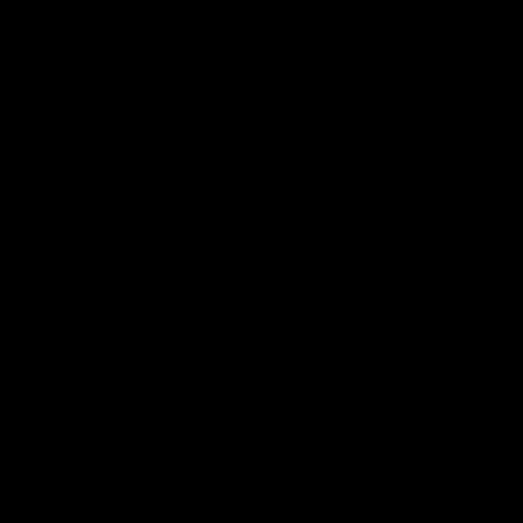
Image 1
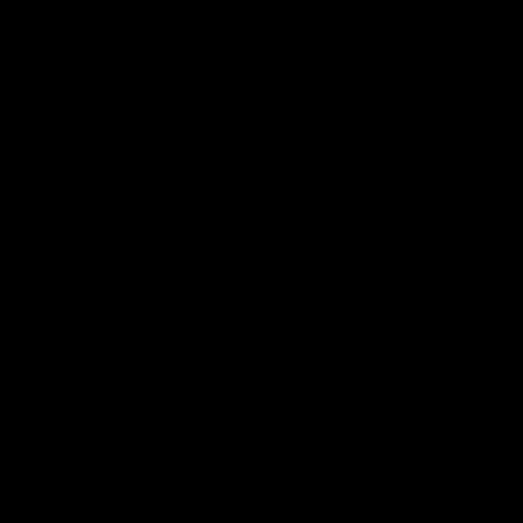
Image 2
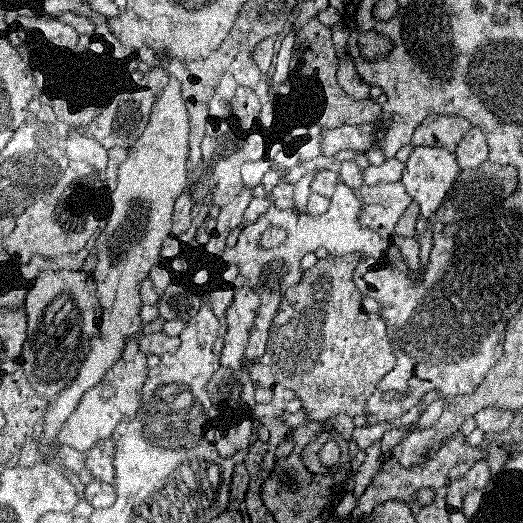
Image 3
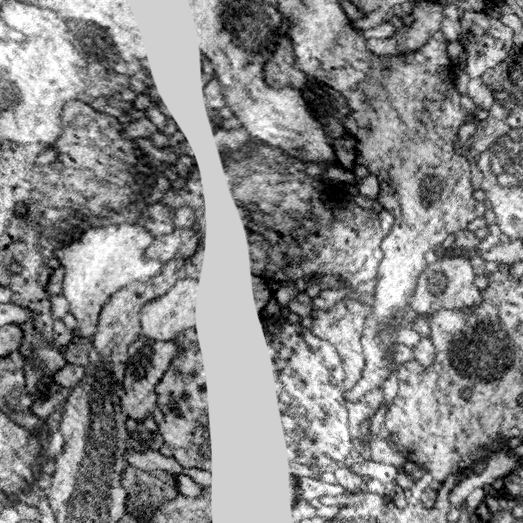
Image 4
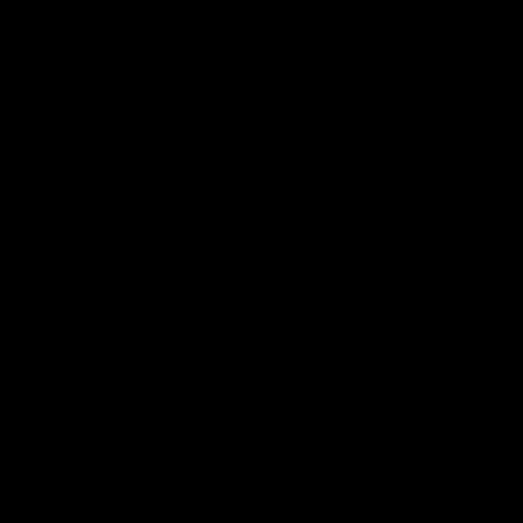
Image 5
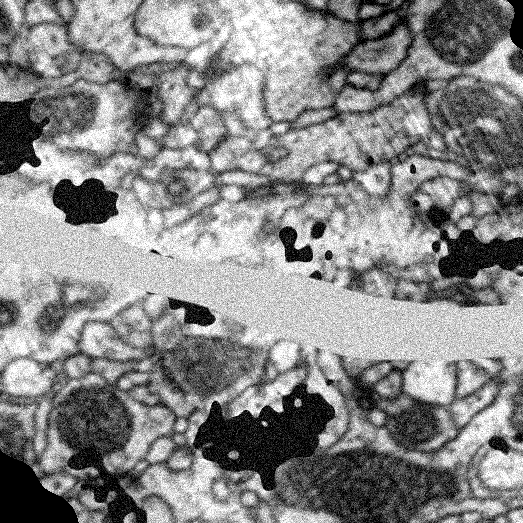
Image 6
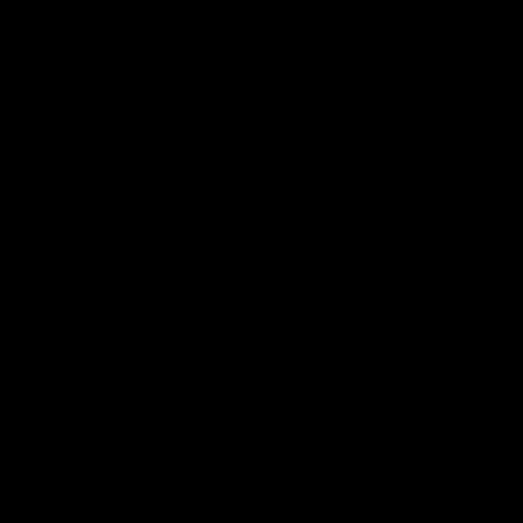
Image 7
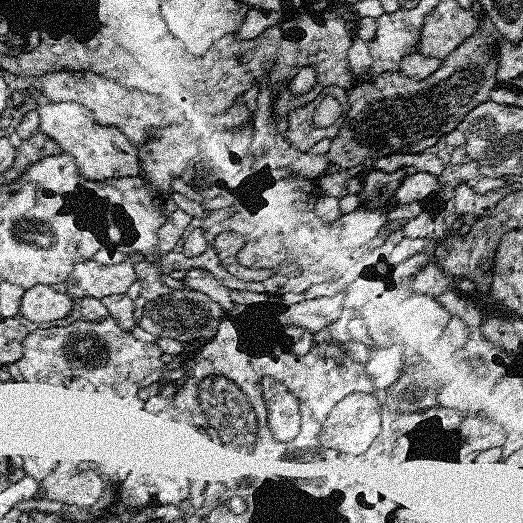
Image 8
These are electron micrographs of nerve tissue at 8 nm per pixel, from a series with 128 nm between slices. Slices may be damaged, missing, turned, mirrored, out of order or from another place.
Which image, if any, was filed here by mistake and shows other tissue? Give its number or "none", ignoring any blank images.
4

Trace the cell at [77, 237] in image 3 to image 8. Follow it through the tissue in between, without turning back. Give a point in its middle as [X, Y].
[201, 12]

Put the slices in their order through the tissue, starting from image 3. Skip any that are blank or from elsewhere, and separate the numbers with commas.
3, 6, 8

